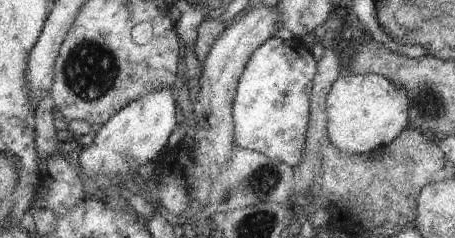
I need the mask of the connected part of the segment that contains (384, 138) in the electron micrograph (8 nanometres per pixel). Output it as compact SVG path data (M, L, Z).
M343 73L325 95L326 138L344 154L364 155L390 144L408 125L407 94L381 75Z

